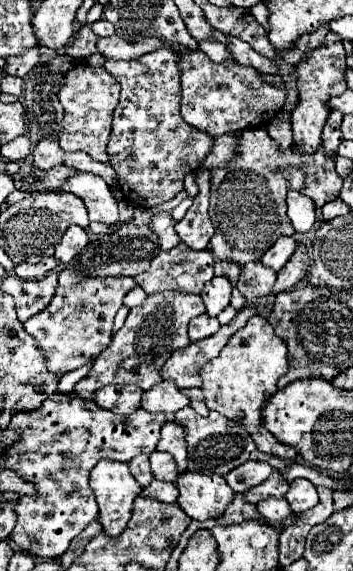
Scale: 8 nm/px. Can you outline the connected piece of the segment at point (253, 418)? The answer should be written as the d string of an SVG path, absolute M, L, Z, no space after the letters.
M255 315L247 321L247 325L241 331L237 331L231 337L231 341L221 349L217 359L211 359L207 365L203 365L201 389L205 393L207 407L211 411L219 411L227 419L245 425L247 433L251 433L251 439L255 441L261 453L269 453L291 463L297 457L297 451L289 445L279 443L261 425L261 407L277 391L277 381L285 373L287 373L287 345L283 343L283 339L275 335L273 327L267 323L263 315Z

